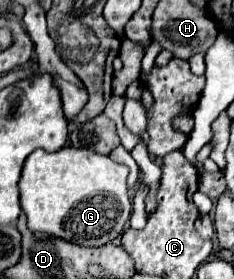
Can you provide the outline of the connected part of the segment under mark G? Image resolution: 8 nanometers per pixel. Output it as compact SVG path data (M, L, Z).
M65 146L57 152L35 150L27 156L19 180L21 208L35 232L47 232L79 246L113 242L131 216L125 166L93 150Z

